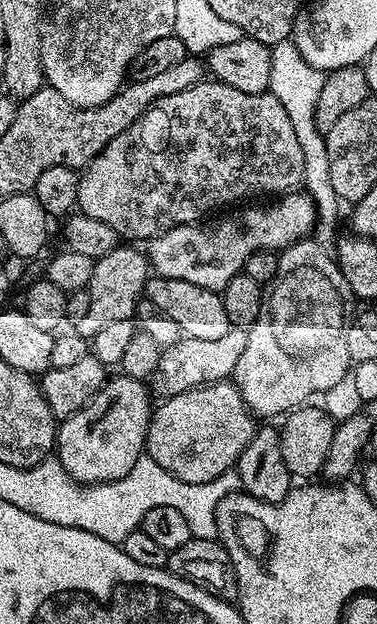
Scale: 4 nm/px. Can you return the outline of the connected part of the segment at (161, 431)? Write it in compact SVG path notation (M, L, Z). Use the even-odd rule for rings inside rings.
M233 381L205 383L203 387L193 387L184 393L176 393L163 400L159 407L157 404L153 408L150 416L145 454L152 461L156 461L160 469L172 473L180 481L207 483L220 477L237 464L240 453L244 453L248 441L252 441L256 430L256 416Z

